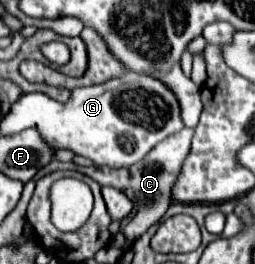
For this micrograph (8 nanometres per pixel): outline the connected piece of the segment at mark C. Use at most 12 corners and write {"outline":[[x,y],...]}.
{"outline":[[194,129],[158,143],[134,167],[78,167],[128,195],[138,239],[172,205]]}

